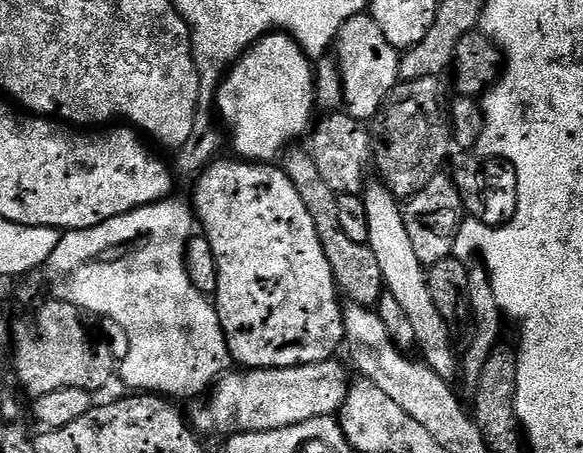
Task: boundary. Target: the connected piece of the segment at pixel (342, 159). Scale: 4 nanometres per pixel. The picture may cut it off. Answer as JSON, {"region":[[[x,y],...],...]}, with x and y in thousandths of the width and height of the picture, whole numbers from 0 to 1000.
{"region":[[[566,245],[554,258],[559,260],[547,276],[544,269],[530,296],[528,333],[535,342],[535,360],[542,360],[556,404],[563,404],[573,426],[619,428],[631,400],[628,371],[633,375],[638,364],[636,296],[623,269],[592,245]]]}

